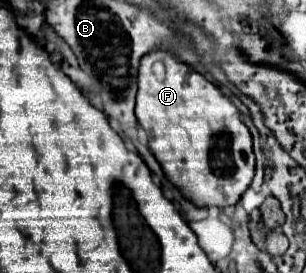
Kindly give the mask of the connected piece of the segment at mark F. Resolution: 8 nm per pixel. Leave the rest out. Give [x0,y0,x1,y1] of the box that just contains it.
[136,46,256,208]

